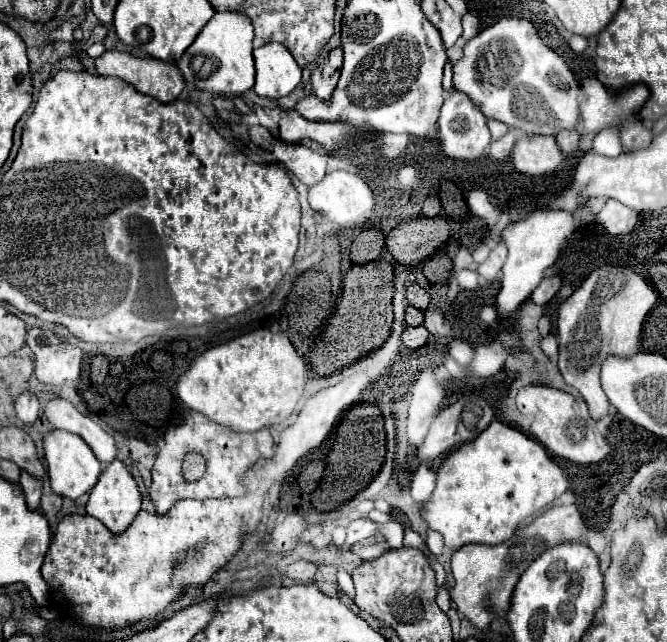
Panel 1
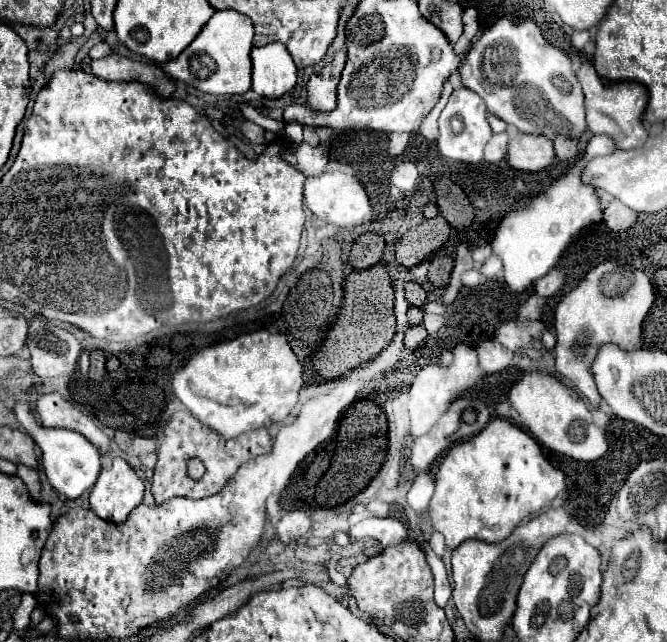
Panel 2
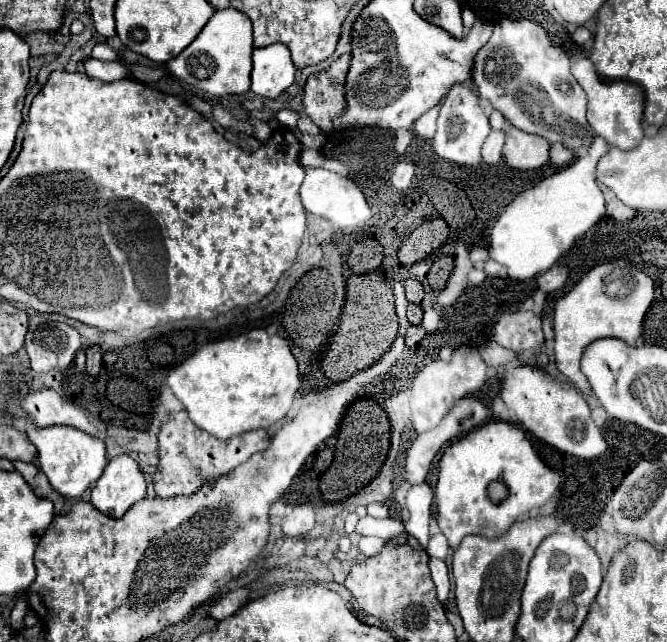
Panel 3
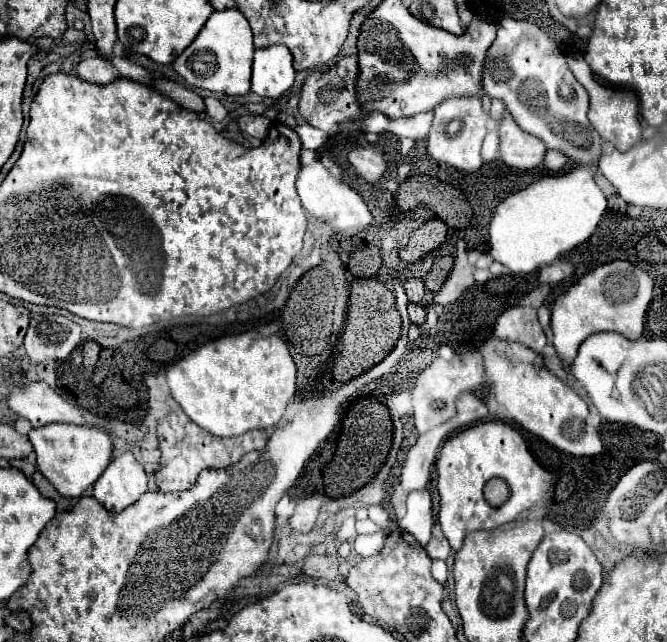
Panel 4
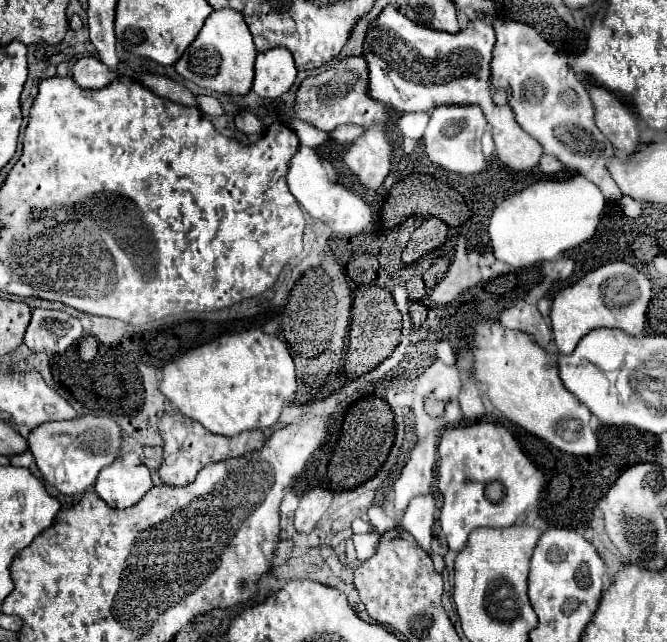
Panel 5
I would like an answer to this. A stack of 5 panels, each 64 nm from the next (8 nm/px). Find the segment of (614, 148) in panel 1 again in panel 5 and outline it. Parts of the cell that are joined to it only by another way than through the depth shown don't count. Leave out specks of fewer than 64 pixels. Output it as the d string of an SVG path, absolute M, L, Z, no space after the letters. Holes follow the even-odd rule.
M582 174L568 180L544 180L530 184L500 204L500 212L490 218L490 242L496 260L512 268L528 268L538 262L556 260L570 248L592 238L600 222L606 198L600 188Z

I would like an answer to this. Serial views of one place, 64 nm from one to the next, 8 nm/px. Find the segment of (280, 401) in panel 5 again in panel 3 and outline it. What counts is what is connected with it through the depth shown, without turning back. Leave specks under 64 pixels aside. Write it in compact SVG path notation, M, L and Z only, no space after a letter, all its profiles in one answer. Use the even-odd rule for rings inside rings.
M250 330L236 338L204 344L194 356L174 368L168 376L168 386L174 396L184 404L188 416L196 426L214 434L216 438L232 438L256 428L268 428L280 422L292 406L294 394L300 388L298 362L292 356L286 340L278 334L270 336L266 330Z

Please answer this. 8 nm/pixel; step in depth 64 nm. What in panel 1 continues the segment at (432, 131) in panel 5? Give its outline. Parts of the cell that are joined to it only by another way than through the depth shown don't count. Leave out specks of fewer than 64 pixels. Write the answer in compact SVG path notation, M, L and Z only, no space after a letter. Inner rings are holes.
M452 92L446 98L446 102L440 110L438 126L440 126L442 148L444 148L446 156L450 156L450 158L478 160L484 154L486 146L490 144L490 132L488 132L488 126L486 126L486 116L460 92Z

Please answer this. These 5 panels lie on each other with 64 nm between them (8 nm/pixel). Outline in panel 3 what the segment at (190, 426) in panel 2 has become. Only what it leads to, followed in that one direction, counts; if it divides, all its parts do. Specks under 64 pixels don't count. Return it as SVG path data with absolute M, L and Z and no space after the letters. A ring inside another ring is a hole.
M176 412L158 432L160 448L158 448L158 466L154 474L154 490L158 498L170 496L190 496L198 492L204 484L212 484L222 474L232 472L238 464L246 462L252 454L264 452L270 444L270 436L266 430L250 430L246 434L234 436L230 440L218 440L206 430L198 428L186 412Z

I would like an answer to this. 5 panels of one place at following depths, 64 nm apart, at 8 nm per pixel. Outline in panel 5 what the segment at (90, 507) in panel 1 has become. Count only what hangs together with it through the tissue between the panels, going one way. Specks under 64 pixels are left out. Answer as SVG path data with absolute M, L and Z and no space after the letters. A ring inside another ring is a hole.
M128 452L102 468L94 488L110 508L128 508L152 488L152 478L140 456Z

